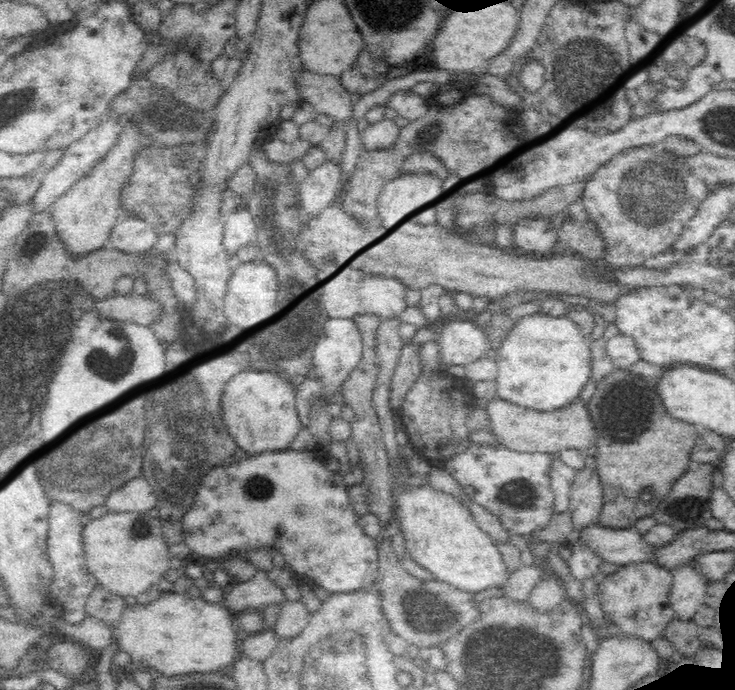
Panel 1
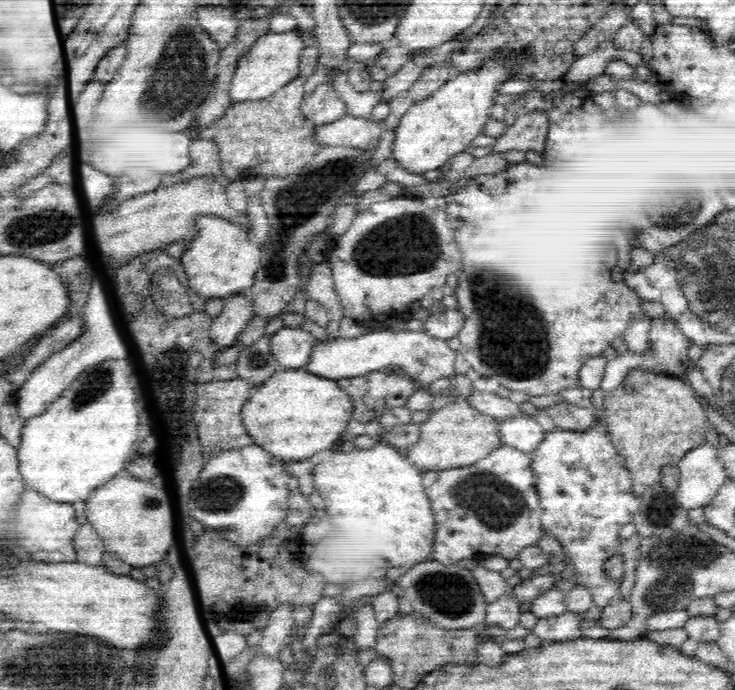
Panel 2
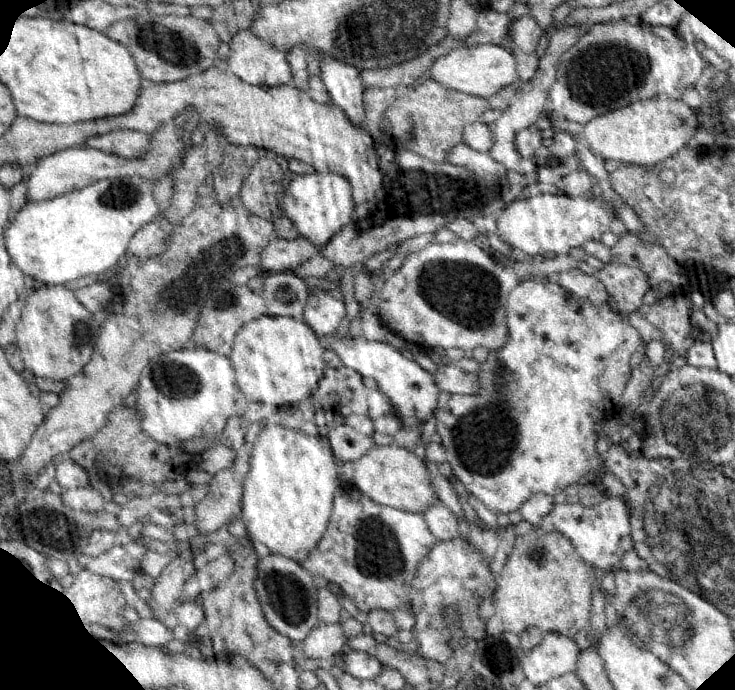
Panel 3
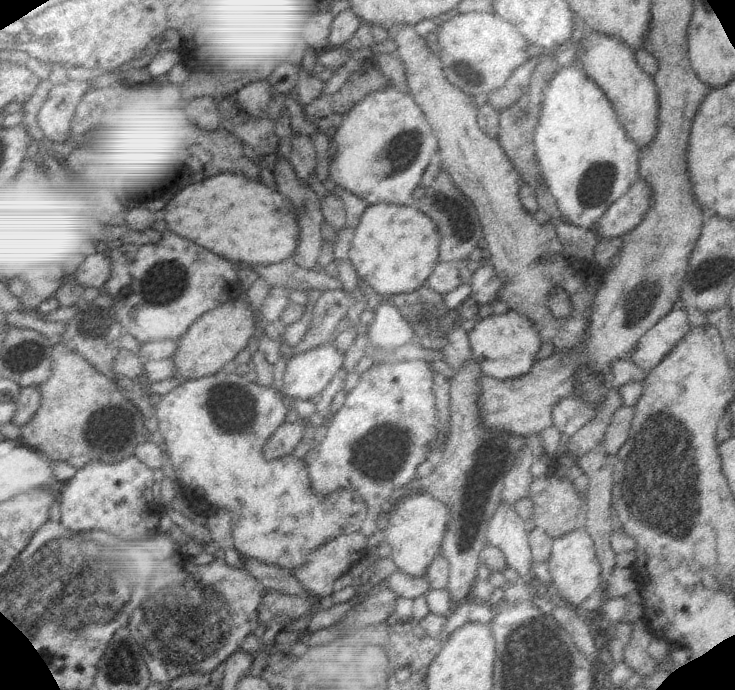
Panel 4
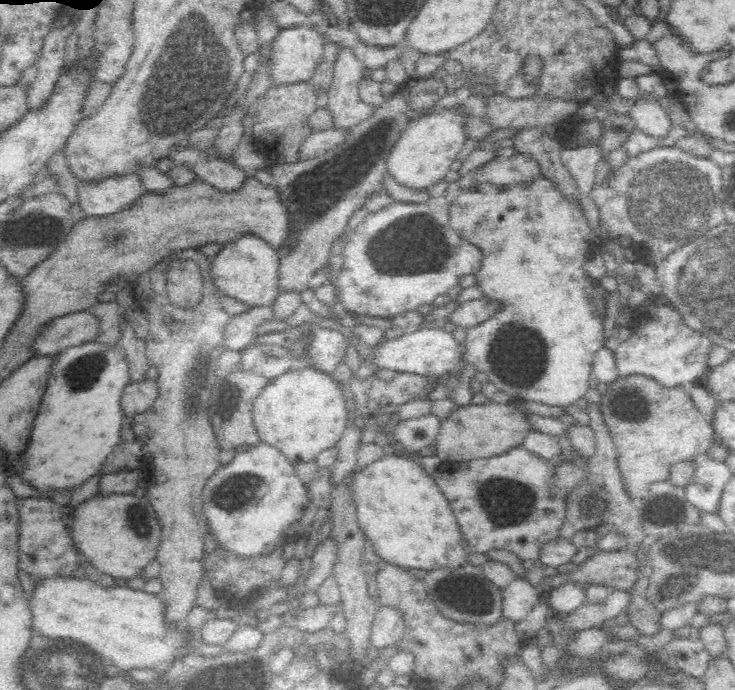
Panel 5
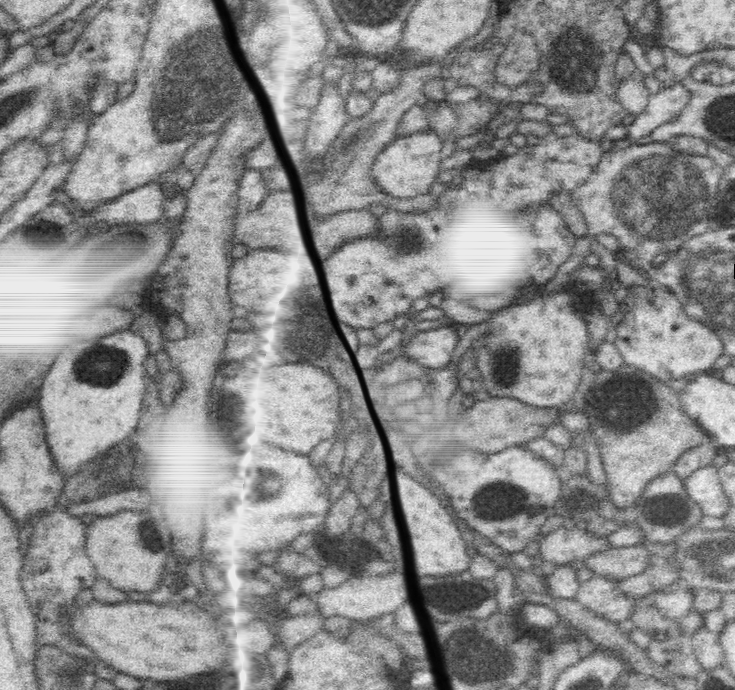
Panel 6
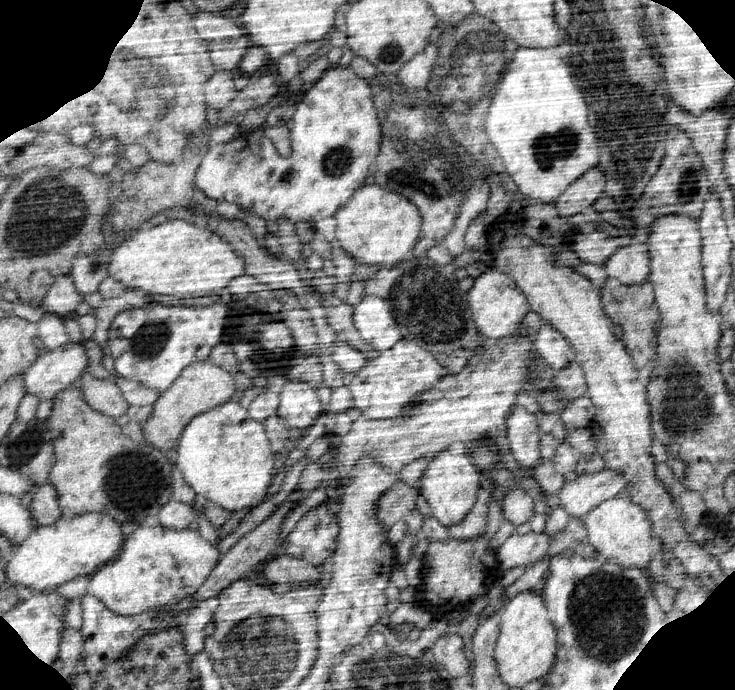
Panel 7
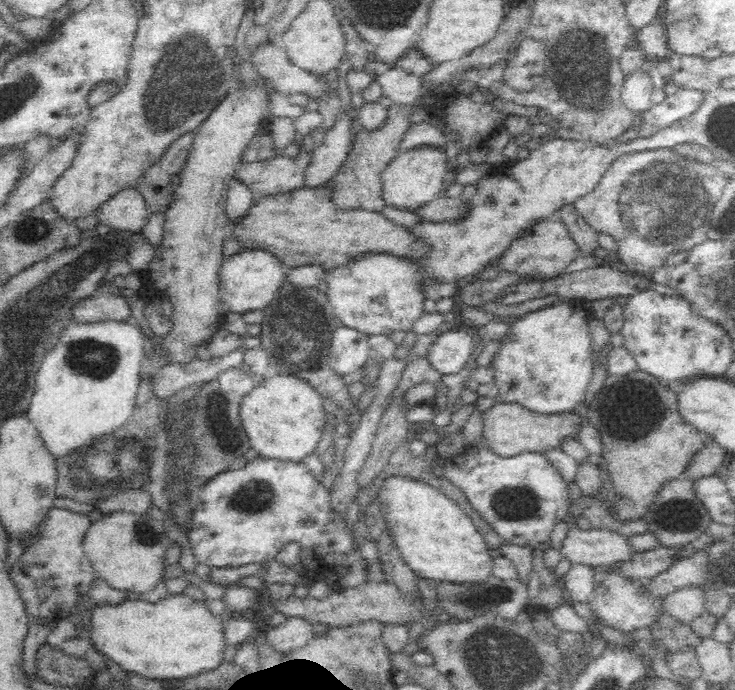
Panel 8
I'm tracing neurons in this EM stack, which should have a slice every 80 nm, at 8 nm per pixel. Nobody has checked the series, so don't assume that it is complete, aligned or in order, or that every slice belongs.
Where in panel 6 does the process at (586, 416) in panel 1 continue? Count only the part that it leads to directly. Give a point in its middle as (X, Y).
(489, 427)

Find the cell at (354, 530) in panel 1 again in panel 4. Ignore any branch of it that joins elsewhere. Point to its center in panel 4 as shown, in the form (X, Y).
(382, 144)

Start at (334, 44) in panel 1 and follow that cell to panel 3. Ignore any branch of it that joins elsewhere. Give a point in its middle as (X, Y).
(483, 71)

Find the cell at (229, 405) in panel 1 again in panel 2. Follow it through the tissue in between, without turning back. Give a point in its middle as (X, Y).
(294, 414)

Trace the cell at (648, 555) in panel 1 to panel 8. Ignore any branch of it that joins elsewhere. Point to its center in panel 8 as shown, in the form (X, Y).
(583, 547)

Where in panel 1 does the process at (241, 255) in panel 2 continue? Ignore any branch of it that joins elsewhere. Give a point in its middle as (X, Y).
(252, 297)

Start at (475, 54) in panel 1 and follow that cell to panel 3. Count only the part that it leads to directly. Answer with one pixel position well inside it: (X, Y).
(647, 133)

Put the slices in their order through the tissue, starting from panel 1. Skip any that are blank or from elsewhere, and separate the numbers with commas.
1, 7, 8, 6, 4, 5, 3, 2

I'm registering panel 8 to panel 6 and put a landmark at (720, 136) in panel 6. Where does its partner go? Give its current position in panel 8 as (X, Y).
(724, 142)

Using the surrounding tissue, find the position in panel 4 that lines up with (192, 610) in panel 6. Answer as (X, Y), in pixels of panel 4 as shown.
(389, 29)

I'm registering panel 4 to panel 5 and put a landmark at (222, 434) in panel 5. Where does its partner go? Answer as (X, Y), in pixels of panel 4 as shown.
(446, 194)

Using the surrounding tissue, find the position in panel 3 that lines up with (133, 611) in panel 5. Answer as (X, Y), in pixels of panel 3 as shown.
(19, 410)

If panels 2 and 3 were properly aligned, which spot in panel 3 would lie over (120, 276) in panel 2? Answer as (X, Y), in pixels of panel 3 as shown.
(237, 149)

